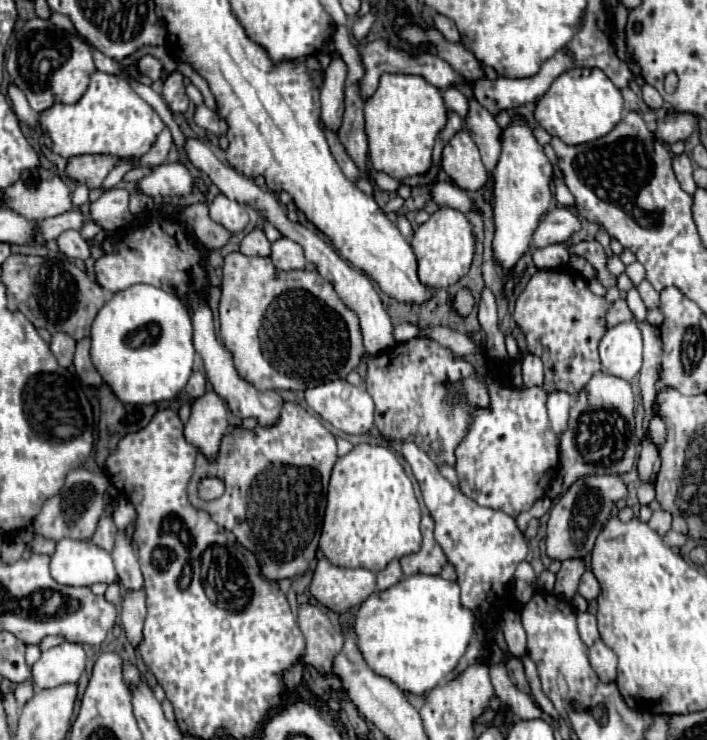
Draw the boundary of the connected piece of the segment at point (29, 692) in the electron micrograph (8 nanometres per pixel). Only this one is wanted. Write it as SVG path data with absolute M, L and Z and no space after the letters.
M18 685L14 689L14 695L16 695L16 701L18 701L18 707L24 707L24 703L34 695L34 685Z

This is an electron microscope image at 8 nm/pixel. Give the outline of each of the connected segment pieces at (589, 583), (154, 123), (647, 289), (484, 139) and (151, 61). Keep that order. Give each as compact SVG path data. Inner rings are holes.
M586 571L580 579L580 587L578 587L578 593L586 599L586 601L594 601L600 593L600 587L598 587L598 581L596 577L592 575L592 571Z
M94 71L82 99L72 105L56 101L50 109L38 115L38 127L42 143L64 159L76 155L114 155L118 159L132 161L140 159L154 147L166 125L126 79Z
M648 281L638 285L638 293L640 293L640 297L648 309L656 309L660 305L660 293Z
M470 101L470 113L466 121L466 131L474 137L480 153L482 153L482 163L488 171L488 181L484 185L484 201L492 201L492 191L490 187L494 185L492 173L500 157L500 135L502 129L496 125L494 117L476 101Z
M144 55L138 59L138 69L144 77L148 77L150 81L158 81L162 75L162 65L158 59L154 59L152 55Z

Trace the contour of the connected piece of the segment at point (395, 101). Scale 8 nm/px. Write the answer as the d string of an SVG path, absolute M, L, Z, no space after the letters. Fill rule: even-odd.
M384 73L374 95L366 99L364 113L370 141L370 163L376 171L400 181L430 169L434 139L446 123L446 105L440 89L422 77Z

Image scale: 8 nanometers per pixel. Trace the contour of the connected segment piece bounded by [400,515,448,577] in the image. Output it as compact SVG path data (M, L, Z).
M424 515L422 517L422 547L420 551L412 553L412 555L406 555L400 559L400 565L402 565L402 571L404 571L404 577L408 575L414 575L414 573L426 573L426 575L440 575L442 567L448 563L440 545L436 543L434 539L434 519L430 515Z

